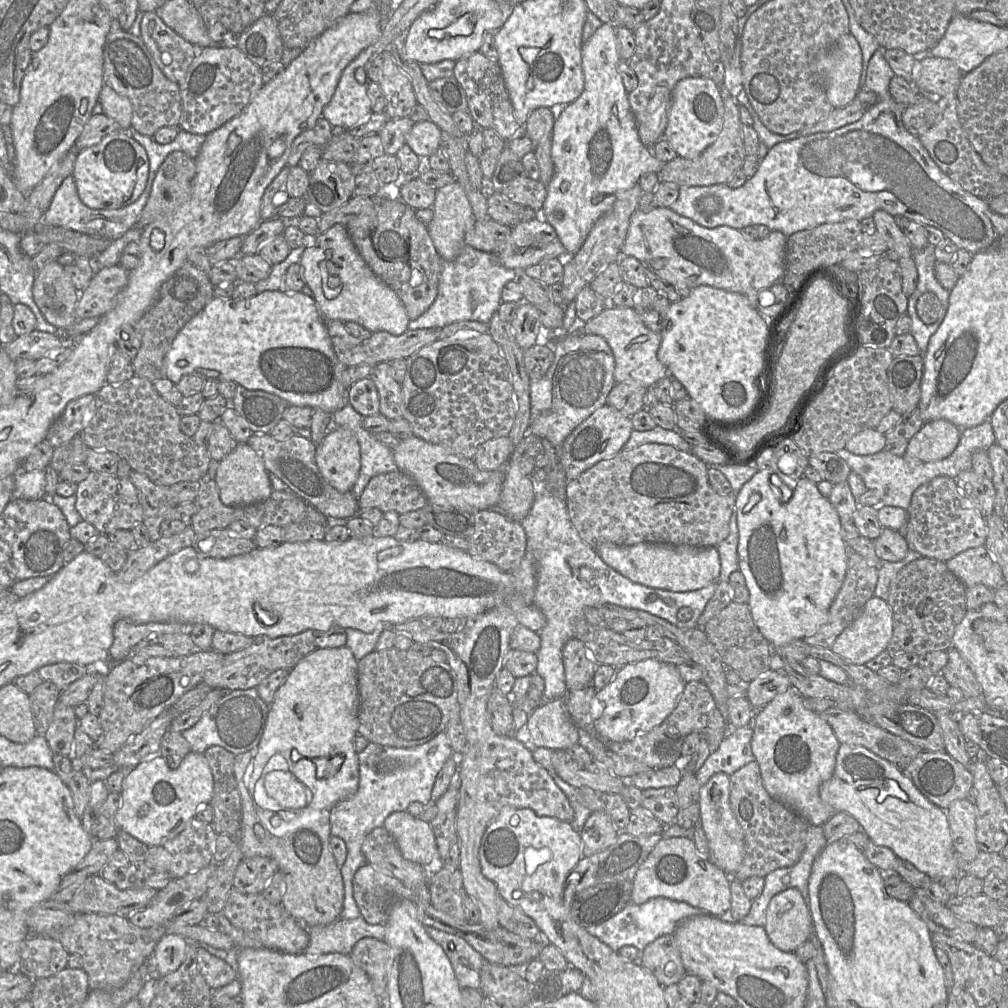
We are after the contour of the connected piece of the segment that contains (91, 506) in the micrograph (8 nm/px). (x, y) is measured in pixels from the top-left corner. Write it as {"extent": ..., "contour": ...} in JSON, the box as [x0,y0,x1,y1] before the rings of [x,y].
{"extent":[75,471,143,535],"contour":[[[90,471],[88,476],[77,484],[75,507],[82,520],[92,524],[101,534],[107,535],[116,530],[131,530],[143,521],[143,509],[137,489],[129,478]]]}

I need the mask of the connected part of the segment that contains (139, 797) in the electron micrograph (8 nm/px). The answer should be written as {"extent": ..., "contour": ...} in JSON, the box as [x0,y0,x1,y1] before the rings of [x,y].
{"extent":[115,751,213,847],"contour":[[[191,751],[176,769],[171,769],[162,756],[143,761],[136,767],[127,770],[123,779],[122,804],[115,815],[118,830],[126,831],[148,847],[162,845],[181,833],[203,805],[210,804],[213,791],[213,774],[203,753]]]}

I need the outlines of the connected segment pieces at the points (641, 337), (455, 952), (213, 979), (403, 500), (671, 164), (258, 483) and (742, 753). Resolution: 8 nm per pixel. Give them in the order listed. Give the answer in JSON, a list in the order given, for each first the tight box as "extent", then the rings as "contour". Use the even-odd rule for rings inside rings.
[{"extent":[581,306,672,388],"contour":[[[617,306],[606,308],[598,316],[585,322],[581,334],[599,335],[608,342],[615,357],[616,383],[637,381],[645,388],[650,388],[654,387],[663,377],[672,376],[668,368],[657,357],[662,341],[661,333],[647,328],[634,308]]]},{"extent":[426,927,486,989],"contour":[[[426,927],[429,936],[437,942],[448,956],[459,987],[480,989],[480,971],[486,961],[469,943],[461,937],[434,927]]]},{"extent":[197,945,236,990],"contour":[[[197,945],[197,963],[207,985],[218,990],[236,979],[236,973],[224,960]]]},{"extent":[359,470,428,514],"contour":[[[398,470],[372,477],[363,490],[359,500],[359,508],[378,508],[382,513],[395,511],[404,514],[424,508],[428,499],[418,484],[406,473]]]},{"extent":[657,94,746,187],"contour":[[[729,94],[723,102],[723,127],[714,143],[694,159],[685,159],[676,156],[673,160],[665,163],[657,174],[660,182],[673,183],[678,187],[726,184],[734,173],[742,168],[746,154],[744,152],[742,123],[739,118],[736,98]]]},{"extent":[215,443,273,506],"contour":[[[238,443],[218,464],[215,481],[220,499],[227,506],[246,506],[265,501],[273,488],[263,460],[247,444]]]},{"extent":[696,725,755,786],"contour":[[[728,725],[728,734],[724,737],[719,748],[710,753],[703,766],[696,773],[697,781],[703,786],[714,774],[723,772],[728,776],[735,773],[740,768],[755,760],[751,748],[751,739],[753,735],[752,726],[744,726],[741,728],[732,729]]]}]

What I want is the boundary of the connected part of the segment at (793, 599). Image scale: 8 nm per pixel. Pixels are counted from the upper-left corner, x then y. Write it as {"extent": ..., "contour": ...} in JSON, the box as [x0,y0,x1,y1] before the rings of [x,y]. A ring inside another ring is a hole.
{"extent":[735,470,848,649],"contour":[[[759,470],[748,480],[735,497],[735,507],[737,511],[737,526],[739,533],[739,542],[737,548],[739,571],[745,579],[746,587],[749,591],[748,606],[755,625],[761,634],[770,643],[772,649],[781,647],[793,640],[802,640],[815,634],[827,619],[829,608],[839,592],[847,569],[848,545],[842,536],[842,522],[840,517],[829,502],[818,490],[817,484],[805,477],[797,480],[795,488],[792,489],[792,495],[787,502],[782,501],[783,493],[775,486],[771,485],[770,477],[772,471]]]}

